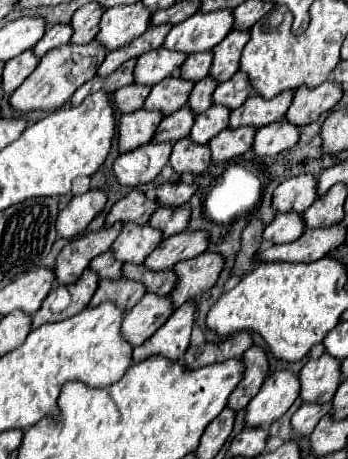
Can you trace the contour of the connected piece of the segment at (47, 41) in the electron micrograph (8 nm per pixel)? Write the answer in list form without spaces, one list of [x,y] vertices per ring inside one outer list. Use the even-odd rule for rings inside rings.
[[[56,24],[56,26],[52,26],[46,34],[44,34],[44,38],[32,48],[34,52],[36,52],[36,56],[44,56],[48,50],[52,50],[52,48],[56,48],[56,46],[60,46],[60,44],[66,44],[66,42],[70,42],[70,38],[72,38],[72,32],[70,32],[70,24]]]

